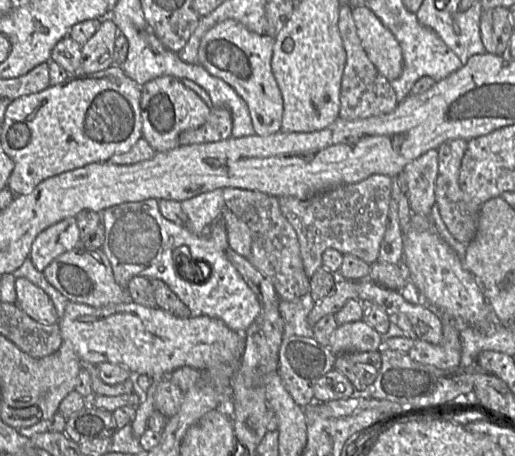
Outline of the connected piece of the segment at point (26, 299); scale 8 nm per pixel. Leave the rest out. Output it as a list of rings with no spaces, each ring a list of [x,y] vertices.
[[[24,277],[16,278],[16,304],[35,321],[51,325],[58,323],[56,308],[48,294]]]

